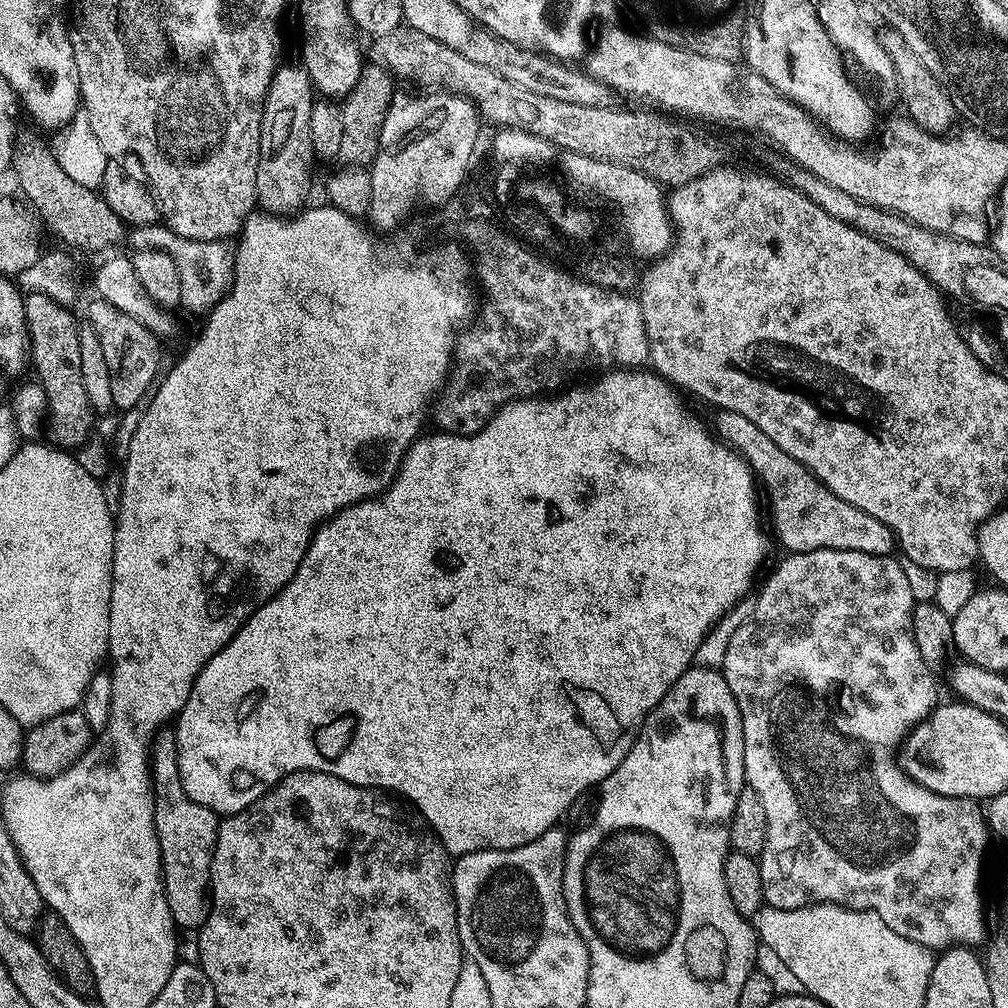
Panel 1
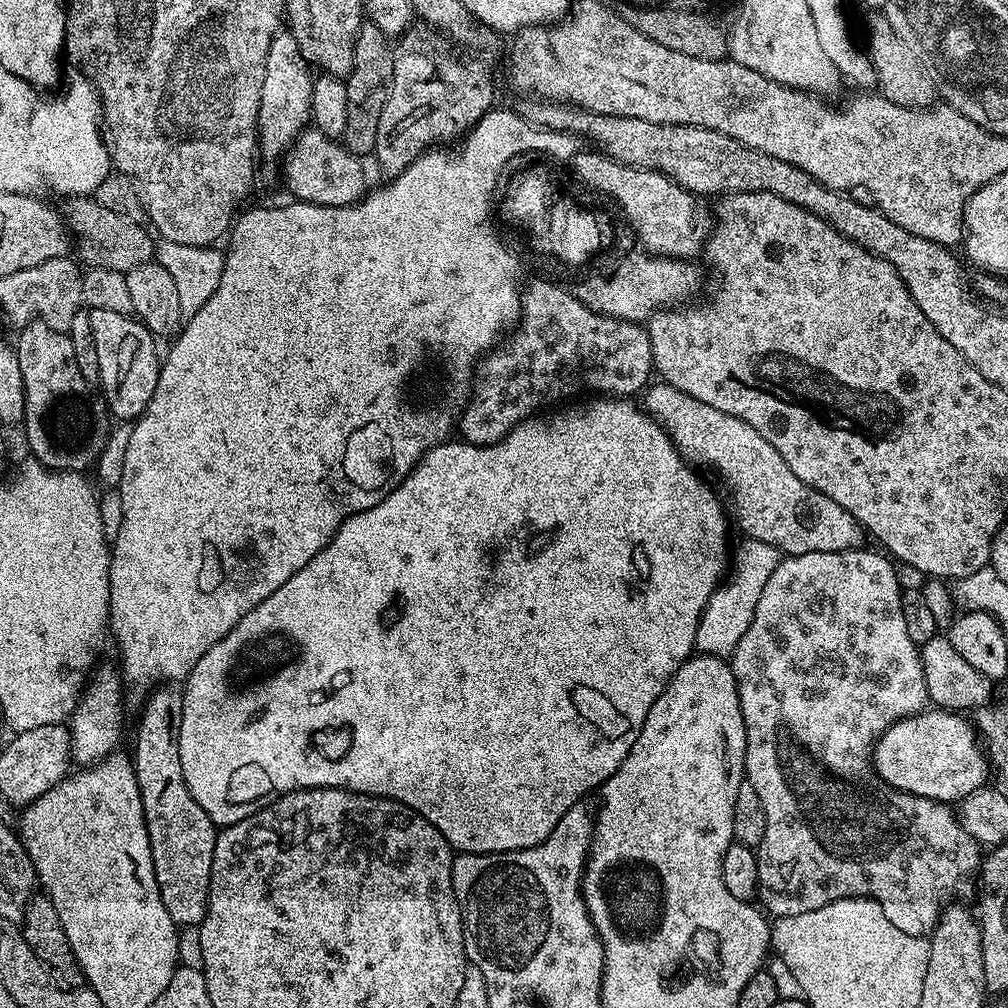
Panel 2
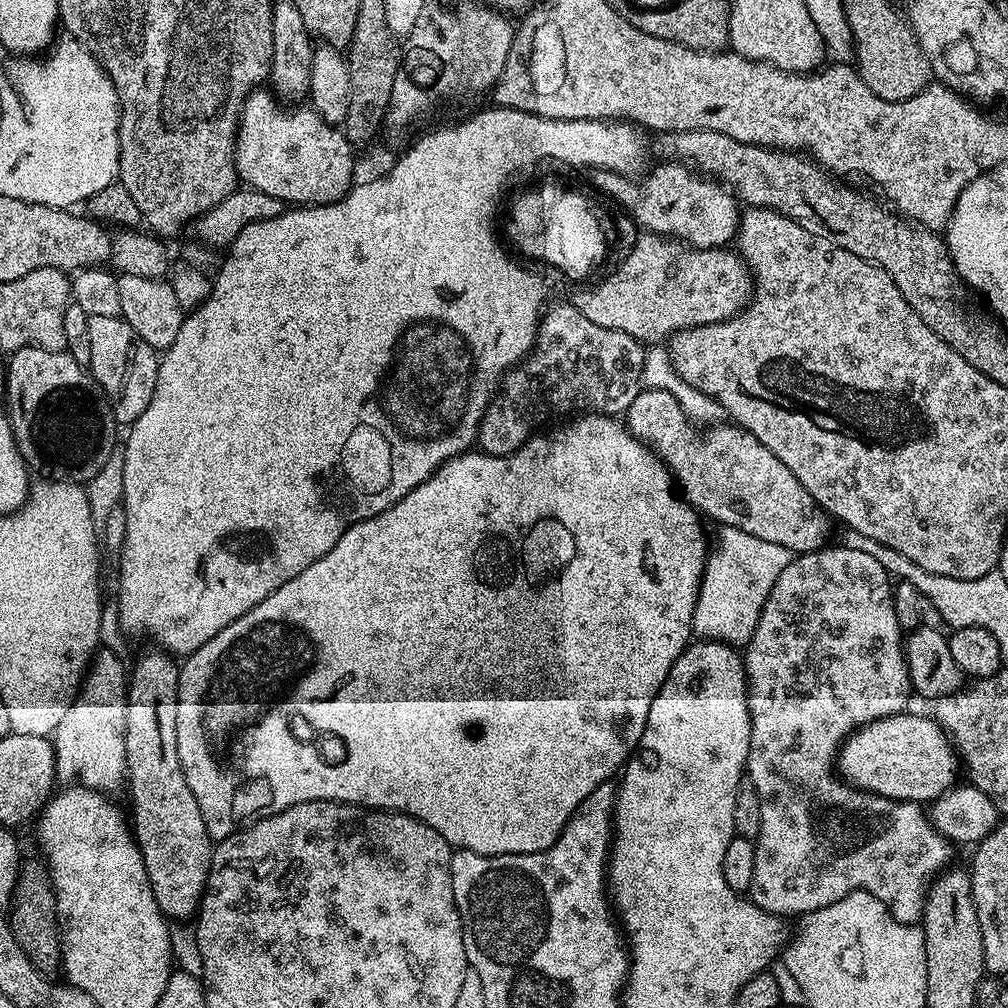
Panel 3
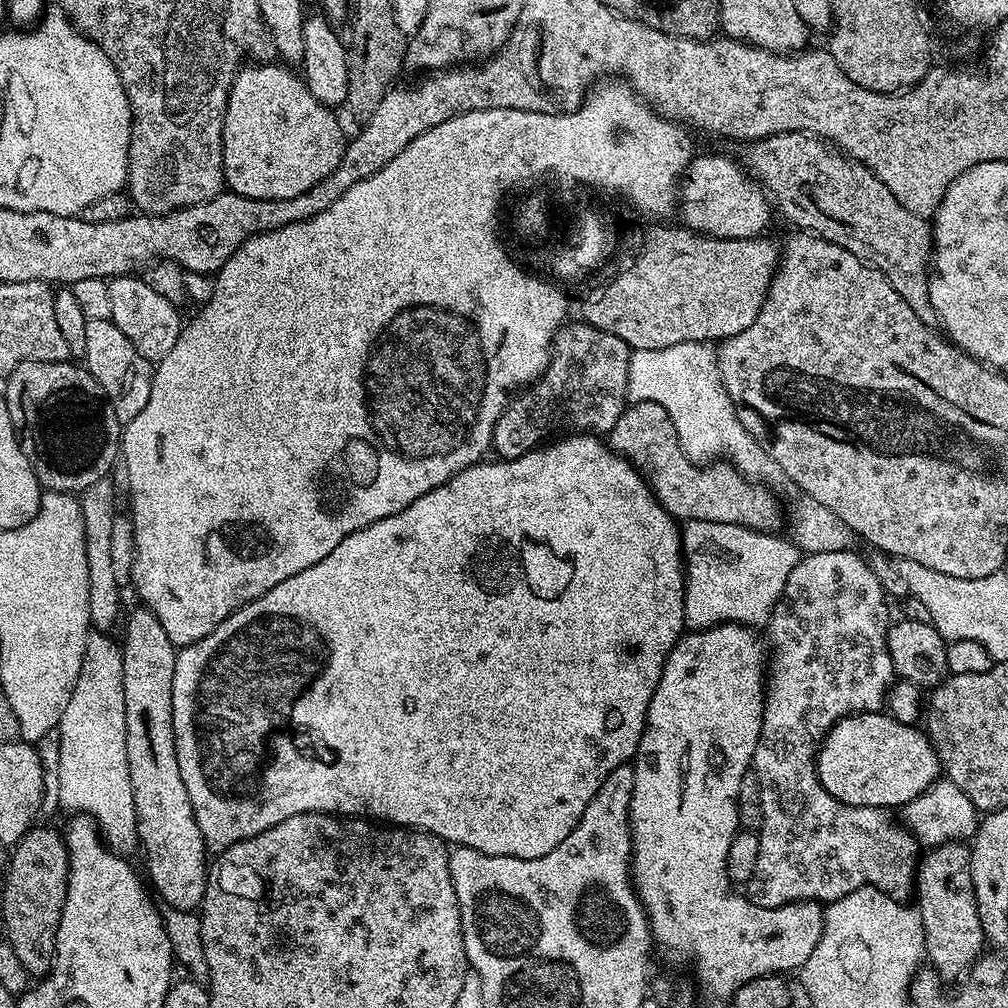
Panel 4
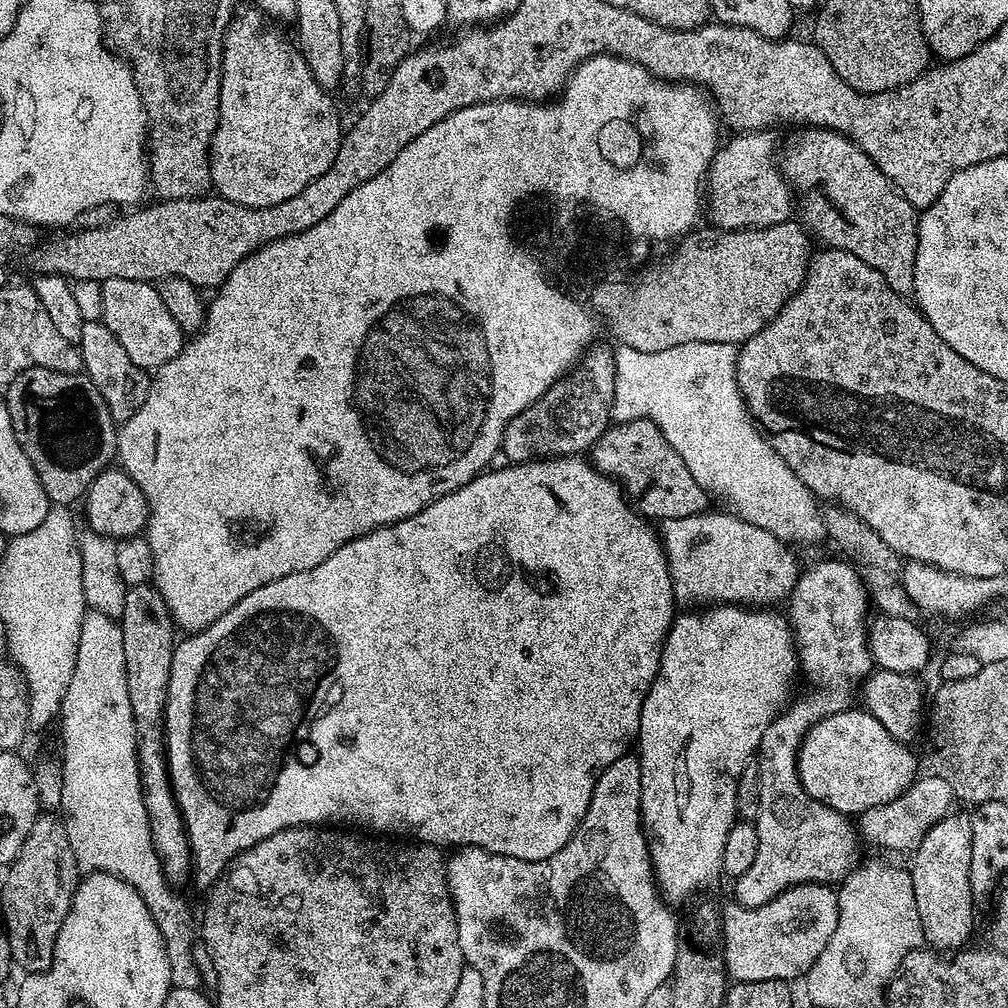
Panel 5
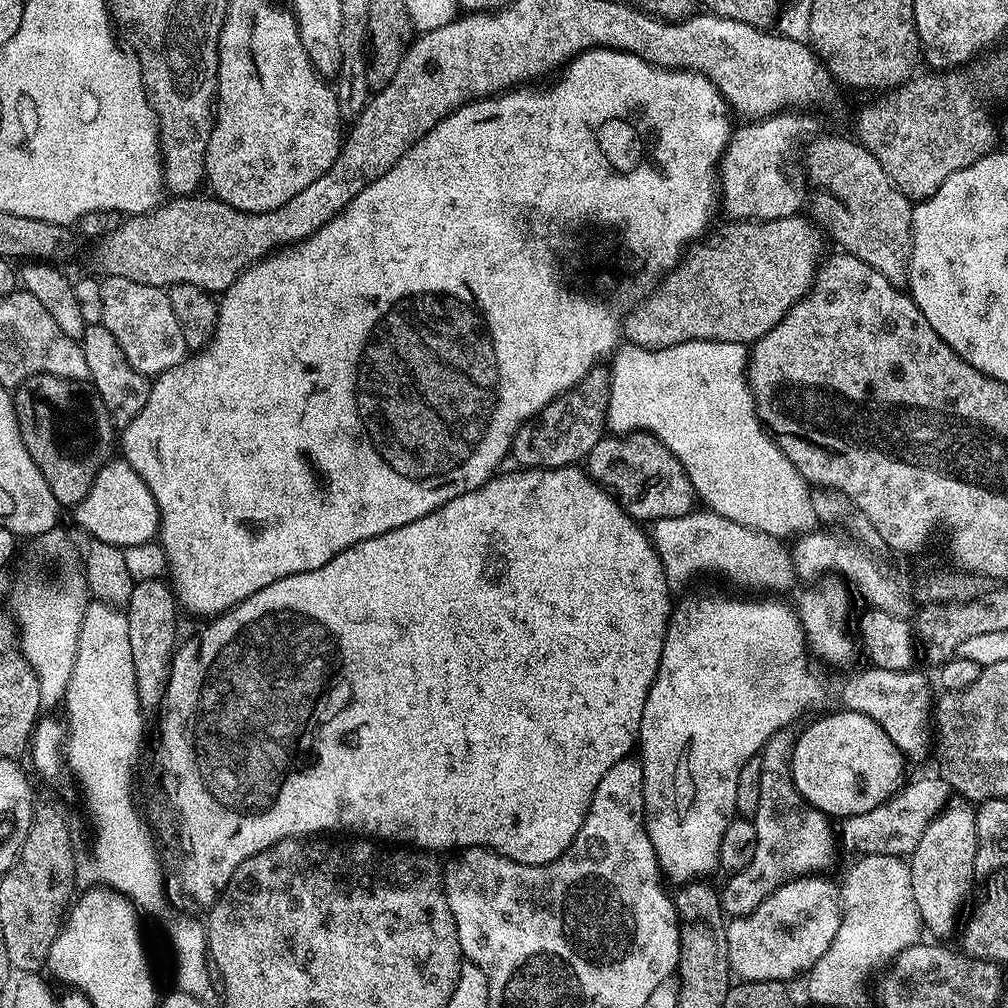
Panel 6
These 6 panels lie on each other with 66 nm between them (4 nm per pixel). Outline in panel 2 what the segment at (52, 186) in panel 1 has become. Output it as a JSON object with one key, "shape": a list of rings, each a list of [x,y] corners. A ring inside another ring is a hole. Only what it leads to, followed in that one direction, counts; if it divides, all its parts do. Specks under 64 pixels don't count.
{"shape":[[[91,195],[73,196],[63,203],[64,222],[75,243],[76,240],[80,243],[79,259],[88,268],[105,268],[127,274],[135,267],[153,263],[154,236],[144,224],[122,218],[122,214],[114,214],[114,210],[106,210],[106,206],[102,206]]]}

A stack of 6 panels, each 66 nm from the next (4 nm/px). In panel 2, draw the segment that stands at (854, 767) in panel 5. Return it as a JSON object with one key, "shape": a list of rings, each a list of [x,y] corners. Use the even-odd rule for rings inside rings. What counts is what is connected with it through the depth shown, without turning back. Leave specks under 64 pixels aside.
{"shape":[[[925,710],[890,726],[876,742],[876,773],[892,788],[931,800],[959,802],[974,794],[989,779],[990,761],[978,743],[973,721],[964,719],[968,718],[959,712]]]}

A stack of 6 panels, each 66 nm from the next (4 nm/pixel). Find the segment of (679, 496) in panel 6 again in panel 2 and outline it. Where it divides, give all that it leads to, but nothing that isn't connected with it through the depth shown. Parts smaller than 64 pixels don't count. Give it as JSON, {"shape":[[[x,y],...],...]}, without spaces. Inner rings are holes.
{"shape":[[[663,382],[653,383],[643,396],[643,411],[662,425],[689,465],[705,464],[720,475],[728,491],[726,511],[747,539],[766,542],[784,556],[845,552],[865,543],[864,527],[834,498],[826,498],[826,494],[802,482],[750,422],[742,422],[734,414],[722,414],[722,410],[714,410],[714,406],[706,406],[706,402],[698,402],[698,398],[690,398],[690,394]]]}

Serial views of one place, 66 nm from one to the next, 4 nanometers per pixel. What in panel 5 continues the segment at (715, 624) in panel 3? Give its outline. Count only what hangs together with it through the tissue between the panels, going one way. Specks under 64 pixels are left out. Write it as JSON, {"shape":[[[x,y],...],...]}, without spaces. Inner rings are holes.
{"shape":[[[687,516],[665,520],[662,524],[662,543],[672,579],[672,593],[684,606],[776,606],[791,596],[802,564],[796,561],[793,549],[769,530],[754,526],[741,516]]]}

